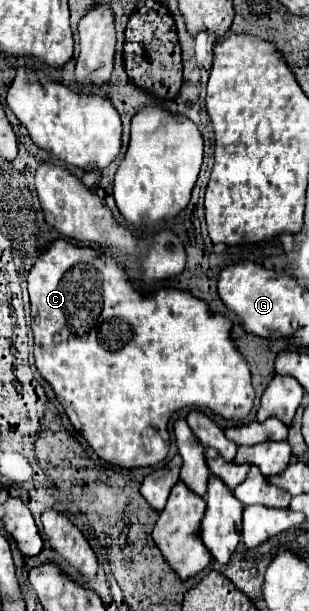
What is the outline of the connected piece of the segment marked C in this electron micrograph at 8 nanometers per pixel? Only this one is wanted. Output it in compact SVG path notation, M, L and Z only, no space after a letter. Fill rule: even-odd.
M55 240L53 244L47 246L47 250L37 258L33 268L29 270L27 276L29 282L29 296L31 296L31 318L33 318L33 354L35 366L41 372L41 376L47 380L47 384L53 388L59 404L65 408L65 414L69 416L73 428L87 440L87 444L95 450L95 454L115 466L121 468L147 468L155 466L163 461L168 454L168 443L163 438L163 430L169 422L173 412L193 406L193 408L209 408L213 414L233 420L233 422L243 422L247 414L251 412L253 406L253 386L251 386L251 372L245 362L245 358L237 352L233 340L231 340L231 322L223 318L221 314L209 312L207 304L199 298L193 298L189 292L181 292L175 288L159 288L151 298L143 296L141 292L133 290L129 284L129 278L125 276L123 268L107 254L101 254L93 248L87 246L77 246L67 240Z

